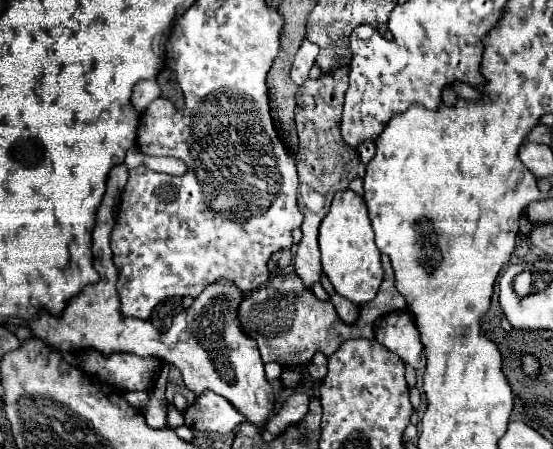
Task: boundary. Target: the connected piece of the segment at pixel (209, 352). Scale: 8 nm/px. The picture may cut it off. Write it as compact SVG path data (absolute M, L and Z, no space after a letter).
M117 165L107 179L107 191L103 201L97 209L97 223L93 229L93 255L95 255L95 269L99 271L99 283L93 283L69 299L65 311L61 315L49 315L49 311L39 311L35 319L29 319L27 325L35 337L43 339L57 351L85 351L97 349L105 355L123 351L135 353L141 357L157 357L163 361L173 363L179 367L183 381L189 391L201 395L205 391L213 391L245 415L245 419L259 429L265 431L269 415L275 407L275 393L265 379L263 361L257 349L257 343L249 339L237 321L237 307L243 299L243 293L235 285L209 285L195 303L179 313L173 319L169 331L159 333L149 321L125 317L119 311L119 297L117 297L117 269L113 265L113 253L109 247L109 235L115 225L119 197L127 183L127 167Z

